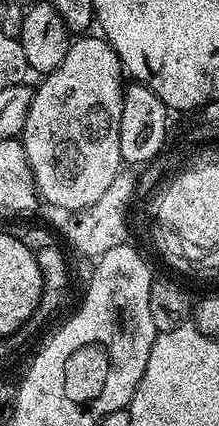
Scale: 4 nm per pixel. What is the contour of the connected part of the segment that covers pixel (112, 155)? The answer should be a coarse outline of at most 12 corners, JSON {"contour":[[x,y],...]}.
{"contour":[[81,34],[19,137],[38,197],[74,214],[122,167],[121,59]]}

